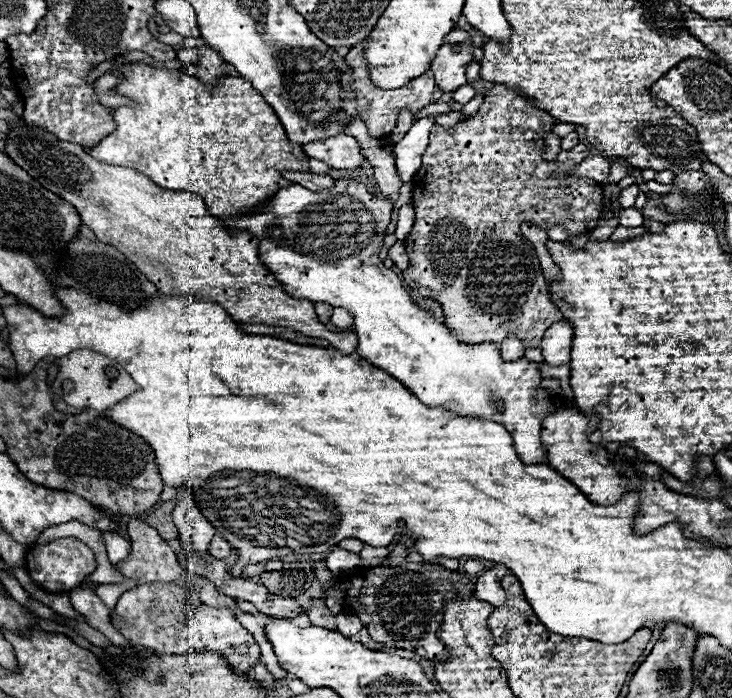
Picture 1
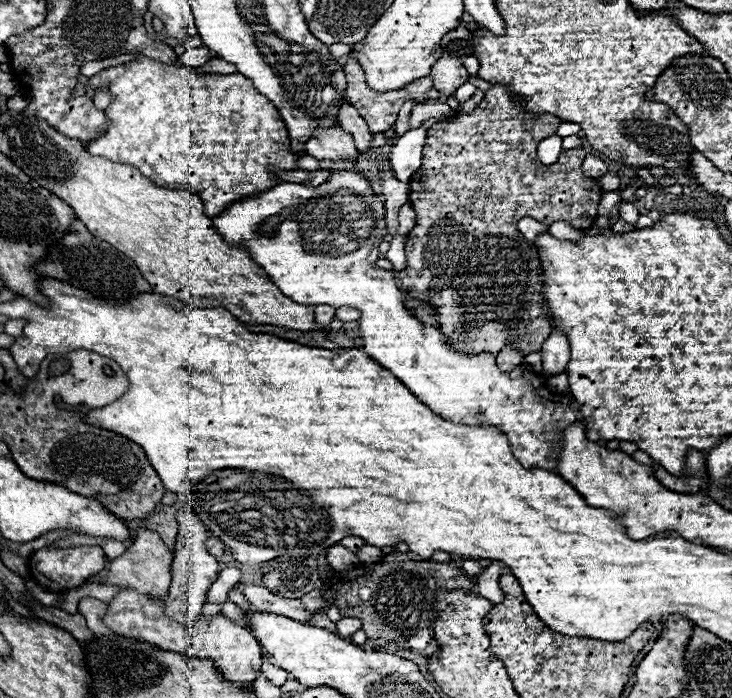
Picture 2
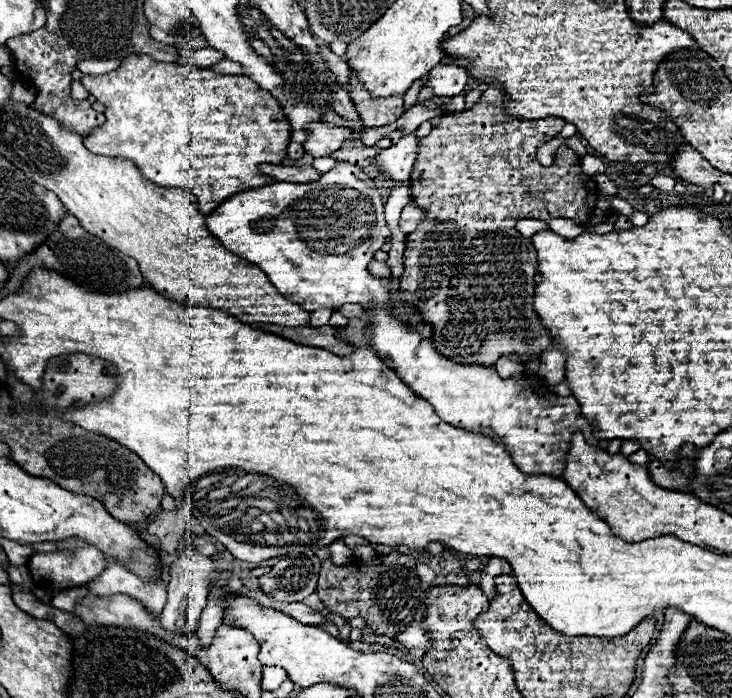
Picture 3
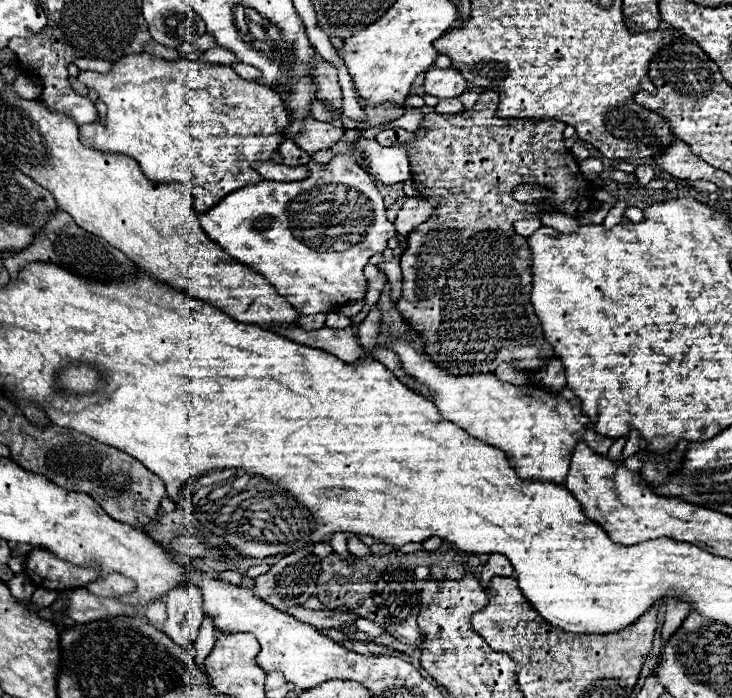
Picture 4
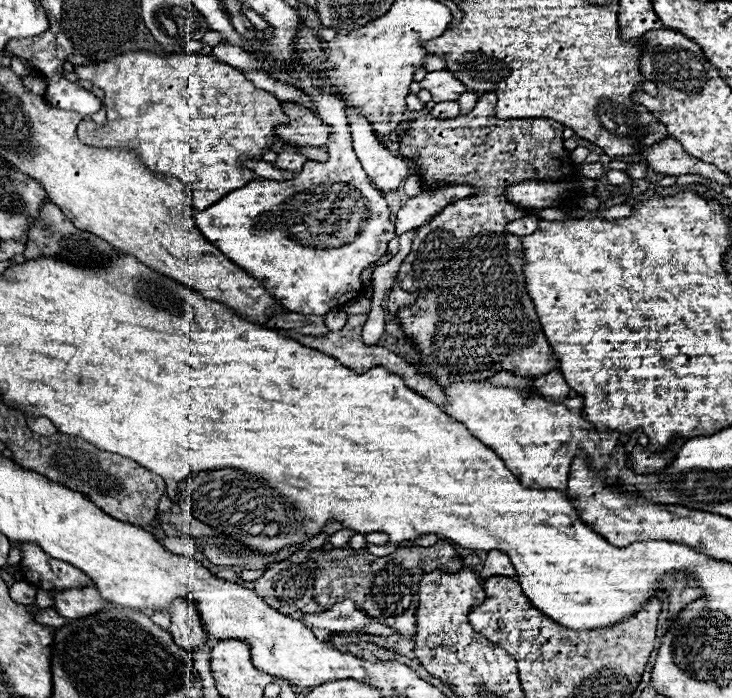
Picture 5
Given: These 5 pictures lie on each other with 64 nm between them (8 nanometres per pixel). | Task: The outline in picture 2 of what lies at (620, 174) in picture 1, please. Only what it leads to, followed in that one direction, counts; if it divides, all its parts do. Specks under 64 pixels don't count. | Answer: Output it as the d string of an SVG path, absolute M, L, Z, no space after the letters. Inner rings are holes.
M606 174L606 176L602 176L602 178L598 180L598 184L600 184L602 192L616 192L616 190L620 188L620 180L618 180L616 174Z

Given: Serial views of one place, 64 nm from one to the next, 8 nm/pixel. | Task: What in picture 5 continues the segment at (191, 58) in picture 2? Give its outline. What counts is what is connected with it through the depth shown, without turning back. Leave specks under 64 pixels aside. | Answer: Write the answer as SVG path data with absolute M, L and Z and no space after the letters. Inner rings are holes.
M218 44L212 50L212 56L236 70L262 70L278 82L300 88L310 96L316 114L332 126L334 136L326 142L330 152L328 162L322 164L310 160L292 180L278 182L254 178L250 184L218 200L212 208L198 212L190 206L188 210L196 228L234 264L260 280L290 312L326 314L334 304L354 300L364 288L360 280L362 270L386 254L386 246L396 234L386 200L370 186L368 176L352 150L344 102L320 88L320 76L310 64L282 66L274 64L272 58L262 64L258 56L232 44ZM348 238L354 240L348 242Z

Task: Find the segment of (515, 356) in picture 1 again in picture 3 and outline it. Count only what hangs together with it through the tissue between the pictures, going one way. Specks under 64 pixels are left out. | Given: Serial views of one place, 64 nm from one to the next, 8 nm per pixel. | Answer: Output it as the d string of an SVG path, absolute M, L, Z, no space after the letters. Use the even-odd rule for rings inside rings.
M498 360L498 364L494 366L498 370L498 374L502 378L514 378L514 376L522 376L524 374L524 366L520 362L514 362L514 360Z

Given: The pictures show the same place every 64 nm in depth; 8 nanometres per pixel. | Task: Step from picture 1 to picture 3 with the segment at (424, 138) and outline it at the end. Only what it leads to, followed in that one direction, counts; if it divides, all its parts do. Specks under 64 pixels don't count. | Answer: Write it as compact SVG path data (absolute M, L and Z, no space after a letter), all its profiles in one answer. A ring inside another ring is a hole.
M406 134L398 144L378 150L374 160L378 164L378 170L386 178L396 182L408 182L416 160L416 150L418 150L418 138L414 134Z

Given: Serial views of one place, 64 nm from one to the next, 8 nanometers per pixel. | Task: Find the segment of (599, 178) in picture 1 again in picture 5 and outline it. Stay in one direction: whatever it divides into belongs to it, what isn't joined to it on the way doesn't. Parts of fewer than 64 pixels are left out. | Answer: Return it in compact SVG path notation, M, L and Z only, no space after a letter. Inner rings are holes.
M592 162L592 164L586 164L582 168L582 176L590 178L590 180L598 180L602 174L604 174L604 168L602 168L600 162Z

